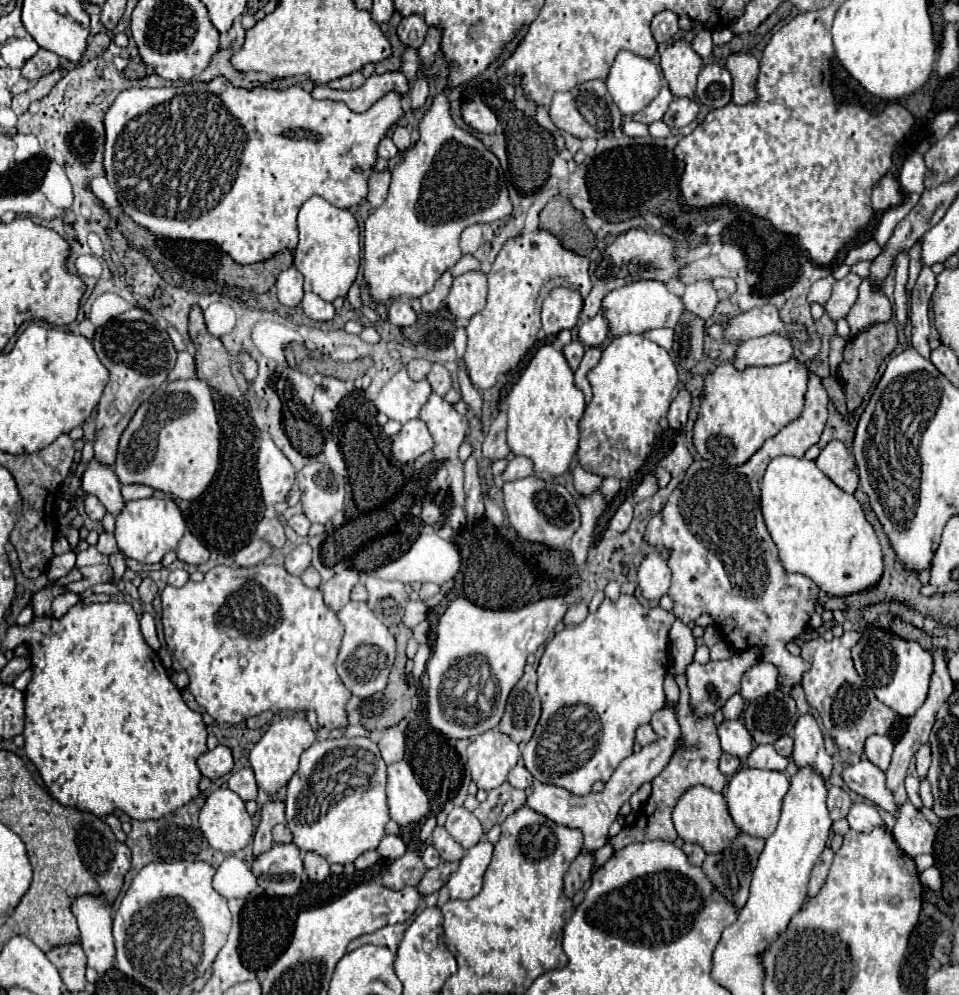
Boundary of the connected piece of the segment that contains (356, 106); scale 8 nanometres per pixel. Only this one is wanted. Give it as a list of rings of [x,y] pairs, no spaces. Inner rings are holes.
[[[386,72],[382,76],[380,74],[370,76],[356,90],[332,90],[330,86],[316,84],[312,88],[312,96],[318,98],[318,100],[324,100],[324,98],[338,100],[338,102],[344,102],[354,112],[366,112],[372,104],[376,104],[390,90],[406,94],[408,88],[410,88],[408,80],[406,80],[406,76],[402,72]]]

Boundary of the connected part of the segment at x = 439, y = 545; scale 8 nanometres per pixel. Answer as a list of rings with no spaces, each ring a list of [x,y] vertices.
[[[424,526],[424,530],[420,532],[418,540],[412,544],[412,548],[398,558],[396,562],[390,562],[386,566],[382,566],[380,570],[376,570],[374,574],[378,578],[384,580],[398,580],[404,584],[410,582],[434,582],[434,584],[444,584],[450,578],[456,576],[456,572],[460,570],[460,552],[456,550],[456,546],[444,538],[438,536],[438,532],[432,526]]]

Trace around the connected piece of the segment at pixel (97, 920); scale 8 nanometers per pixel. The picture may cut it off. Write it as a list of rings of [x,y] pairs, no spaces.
[[[80,896],[72,904],[72,912],[78,918],[82,948],[88,958],[88,966],[98,974],[104,974],[114,964],[114,938],[112,938],[112,906],[102,896]]]

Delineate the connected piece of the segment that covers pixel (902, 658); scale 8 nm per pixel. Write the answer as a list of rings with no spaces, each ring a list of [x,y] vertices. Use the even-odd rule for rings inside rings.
[[[870,624],[868,630],[864,630],[862,640],[852,648],[852,658],[860,678],[874,690],[876,698],[902,718],[910,718],[924,704],[932,678],[932,654],[918,642],[902,640]]]

